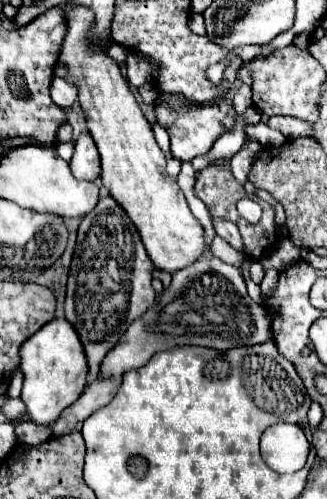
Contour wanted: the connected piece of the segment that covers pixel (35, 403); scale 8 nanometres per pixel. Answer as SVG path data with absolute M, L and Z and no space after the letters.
M53 319L41 327L33 337L21 345L21 373L23 373L23 391L21 399L27 405L27 415L37 425L51 425L63 409L73 405L87 385L85 351L81 339L73 331L73 325L65 319Z

